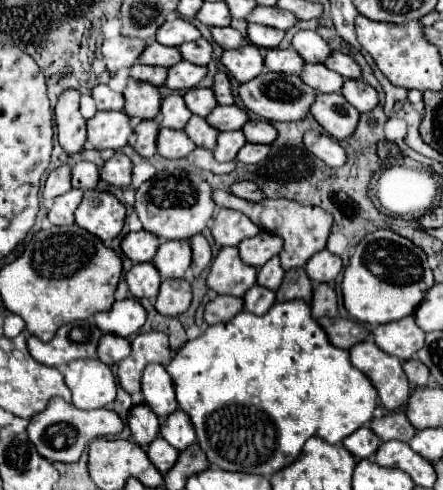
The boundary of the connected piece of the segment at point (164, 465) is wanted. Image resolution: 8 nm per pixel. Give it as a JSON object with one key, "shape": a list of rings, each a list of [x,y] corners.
{"shape":[[[160,436],[146,448],[146,454],[150,458],[150,462],[162,472],[166,474],[174,464],[176,464],[176,458],[178,458],[178,450],[172,448],[166,440],[162,440]]]}

